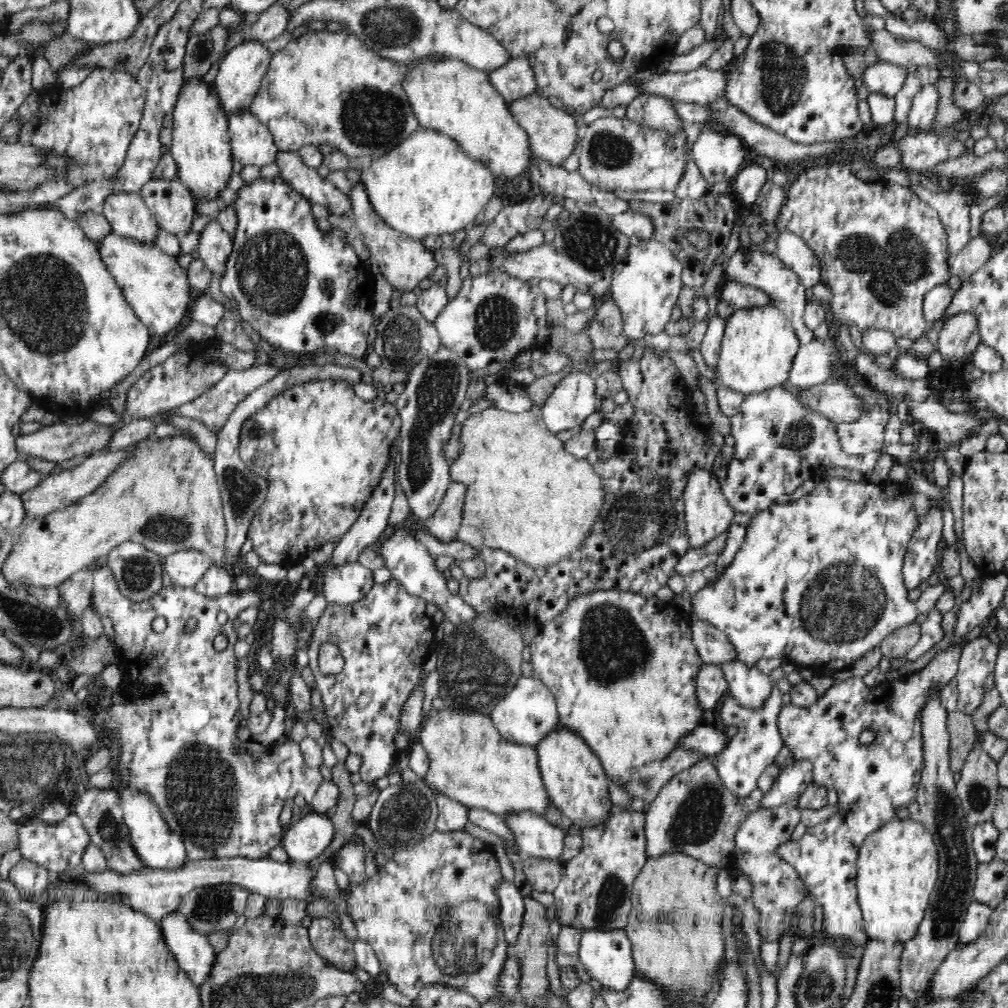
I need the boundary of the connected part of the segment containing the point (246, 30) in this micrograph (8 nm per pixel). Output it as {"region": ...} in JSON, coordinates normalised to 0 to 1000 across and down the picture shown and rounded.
{"region":[[[276,2],[267,6],[262,12],[243,13],[240,36],[244,40],[253,40],[261,43],[272,40],[285,28],[291,10]]]}

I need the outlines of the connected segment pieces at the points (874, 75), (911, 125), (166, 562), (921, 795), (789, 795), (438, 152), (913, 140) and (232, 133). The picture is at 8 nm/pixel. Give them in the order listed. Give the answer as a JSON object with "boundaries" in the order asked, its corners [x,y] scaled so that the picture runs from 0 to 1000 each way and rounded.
{"boundaries":[[[[872,60],[858,67],[855,73],[855,83],[861,86],[863,92],[873,92],[881,98],[887,98],[902,72],[895,64]]],[[[927,80],[917,84],[907,96],[907,101],[901,112],[899,124],[901,129],[908,128],[917,131],[925,124],[932,109],[932,90],[929,89]]],[[[180,546],[161,554],[162,567],[170,573],[173,581],[192,583],[201,569],[211,561],[209,554],[197,546]]],[[[932,683],[923,684],[923,694],[914,706],[914,731],[917,740],[917,762],[911,779],[910,796],[913,800],[910,813],[927,832],[931,844],[932,863],[927,881],[923,886],[916,913],[909,927],[897,937],[891,965],[894,974],[894,986],[901,995],[910,992],[922,982],[926,967],[930,965],[938,948],[950,938],[951,922],[959,901],[967,893],[965,881],[969,872],[969,857],[965,839],[964,822],[960,819],[952,791],[948,786],[946,765],[940,758],[941,728],[939,725],[939,705],[933,697]]],[[[790,754],[774,764],[765,783],[756,788],[752,803],[766,803],[776,799],[789,799],[793,790],[807,776],[807,758],[803,754]]],[[[418,126],[415,131],[410,132],[407,136],[403,137],[403,139],[397,141],[395,145],[391,145],[389,149],[385,149],[379,156],[370,159],[365,170],[358,173],[358,179],[361,182],[370,207],[373,208],[373,211],[380,217],[380,220],[383,220],[389,227],[415,238],[428,232],[437,234],[438,232],[449,231],[460,227],[460,225],[466,221],[470,221],[472,214],[474,214],[474,211],[485,200],[490,191],[490,173],[488,173],[488,170],[483,165],[480,165],[476,160],[466,157],[464,153],[457,148],[457,145],[443,133],[423,126]]],[[[927,132],[899,135],[887,140],[885,145],[892,150],[893,161],[913,173],[919,173],[925,165],[940,160],[940,157],[952,156],[960,151],[953,140],[933,139]]],[[[246,107],[226,112],[226,135],[231,157],[243,163],[272,163],[277,147],[272,143],[266,126]]]]}

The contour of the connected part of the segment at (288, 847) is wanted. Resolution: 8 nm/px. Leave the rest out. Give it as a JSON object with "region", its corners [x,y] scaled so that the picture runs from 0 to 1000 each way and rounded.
{"region":[[[309,806],[288,818],[278,837],[288,855],[306,856],[315,851],[331,830],[332,820],[327,811]]]}

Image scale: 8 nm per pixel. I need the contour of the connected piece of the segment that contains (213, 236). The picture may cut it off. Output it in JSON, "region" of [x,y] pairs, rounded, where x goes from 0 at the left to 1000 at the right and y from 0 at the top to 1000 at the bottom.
{"region":[[[211,218],[198,230],[194,249],[210,271],[223,272],[224,260],[231,246],[231,236]]]}

